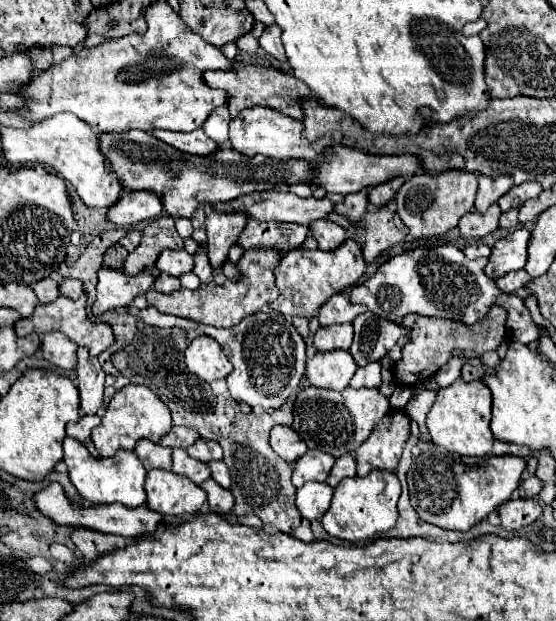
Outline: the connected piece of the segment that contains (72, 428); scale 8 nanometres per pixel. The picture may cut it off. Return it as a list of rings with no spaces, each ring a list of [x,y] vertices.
[[[84,415],[84,417],[80,417],[80,421],[66,425],[66,433],[68,433],[70,437],[78,439],[80,443],[84,443],[86,449],[88,449],[94,457],[98,457],[98,453],[96,453],[96,447],[94,447],[94,443],[92,443],[92,439],[90,439],[90,431],[92,431],[92,427],[96,427],[98,423],[100,423],[100,417],[98,417],[98,415]]]

